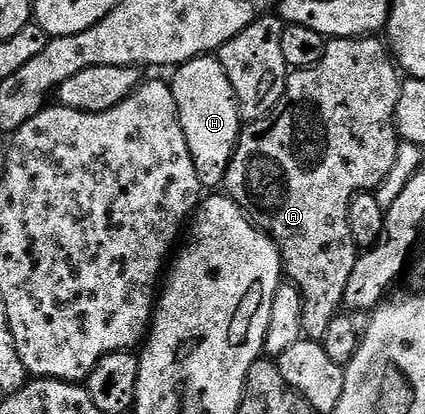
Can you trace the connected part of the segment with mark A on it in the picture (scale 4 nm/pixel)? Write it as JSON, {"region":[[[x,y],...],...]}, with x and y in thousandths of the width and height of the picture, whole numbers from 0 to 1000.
{"region":[[[899,92],[776,97],[765,118],[765,138],[746,157],[706,171],[687,169],[678,179],[675,220],[666,229],[666,246],[654,266],[631,285],[607,287],[602,297],[581,297],[565,314],[562,338],[553,353],[553,370],[544,382],[534,425],[525,430],[525,452],[534,478],[546,481],[612,558],[628,560],[645,577],[666,618],[673,671],[713,705],[718,715],[713,807],[720,816],[755,824],[765,814],[765,800],[774,795],[779,778],[802,758],[802,744],[809,739],[812,698],[826,676],[840,623],[835,575],[826,560],[826,488],[835,483],[838,471],[880,464],[885,459],[880,452],[896,449],[918,428],[920,411],[927,408],[929,391],[939,384],[944,338],[929,275],[939,263],[939,237],[951,203],[951,193],[939,191],[939,181],[944,184],[941,164],[925,140],[913,106]]]}

